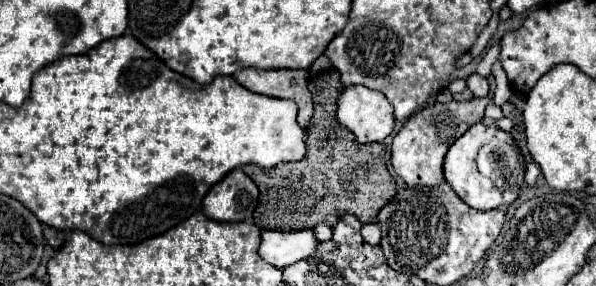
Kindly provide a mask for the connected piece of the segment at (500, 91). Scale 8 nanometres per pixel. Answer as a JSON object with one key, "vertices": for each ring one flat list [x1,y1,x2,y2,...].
{"vertices":[[496,62,496,64,492,66,492,72,494,72,494,76,496,76,496,88,494,88,494,92,492,92,492,102,494,102,496,106,502,106,502,104,506,104,506,102,510,100,510,82,508,82,508,78,506,78,500,62]]}

